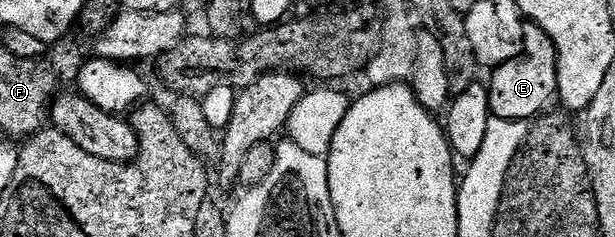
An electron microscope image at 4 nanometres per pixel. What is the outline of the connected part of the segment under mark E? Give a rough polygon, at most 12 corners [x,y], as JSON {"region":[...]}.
{"region":[[527,23],[522,52],[489,73],[490,114],[532,119],[558,94],[552,38]]}

